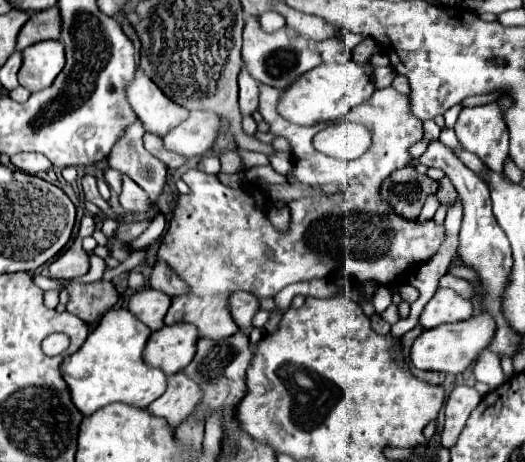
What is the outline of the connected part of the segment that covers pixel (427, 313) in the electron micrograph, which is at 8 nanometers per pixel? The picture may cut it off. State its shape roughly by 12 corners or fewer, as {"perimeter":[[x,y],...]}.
{"perimeter":[[438,288],[422,310],[430,330],[470,318],[474,306],[454,290]]}

